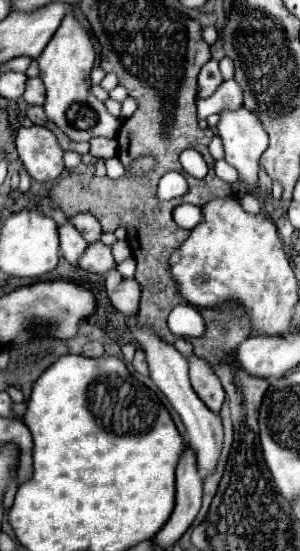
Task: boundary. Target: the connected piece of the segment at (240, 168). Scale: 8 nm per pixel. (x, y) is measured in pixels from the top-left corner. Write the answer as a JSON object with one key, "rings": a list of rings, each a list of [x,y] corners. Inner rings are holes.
{"rings":[[[239,108],[237,112],[221,112],[221,120],[219,120],[217,130],[219,130],[219,136],[221,136],[223,146],[225,146],[225,158],[227,158],[227,162],[233,168],[237,168],[237,172],[239,172],[239,180],[231,184],[233,196],[241,198],[241,196],[249,194],[251,188],[259,180],[259,158],[261,158],[261,154],[267,148],[267,134],[265,134],[261,122],[257,120],[257,116],[251,114],[245,108]]]}

